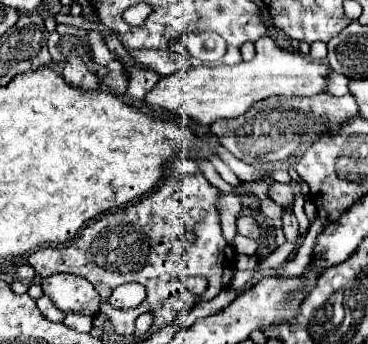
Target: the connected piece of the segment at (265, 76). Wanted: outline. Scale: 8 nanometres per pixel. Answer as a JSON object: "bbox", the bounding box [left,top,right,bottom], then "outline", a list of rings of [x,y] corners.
{"bbox":[145,37,331,127],"outline":[[[263,37],[255,43],[257,55],[249,63],[239,65],[213,65],[213,67],[189,67],[159,79],[159,83],[145,95],[145,103],[153,111],[173,113],[183,121],[209,127],[219,119],[231,119],[243,115],[253,103],[271,95],[317,95],[327,85],[331,67],[319,61],[307,61],[297,53],[287,53],[273,43],[271,37]]]}

